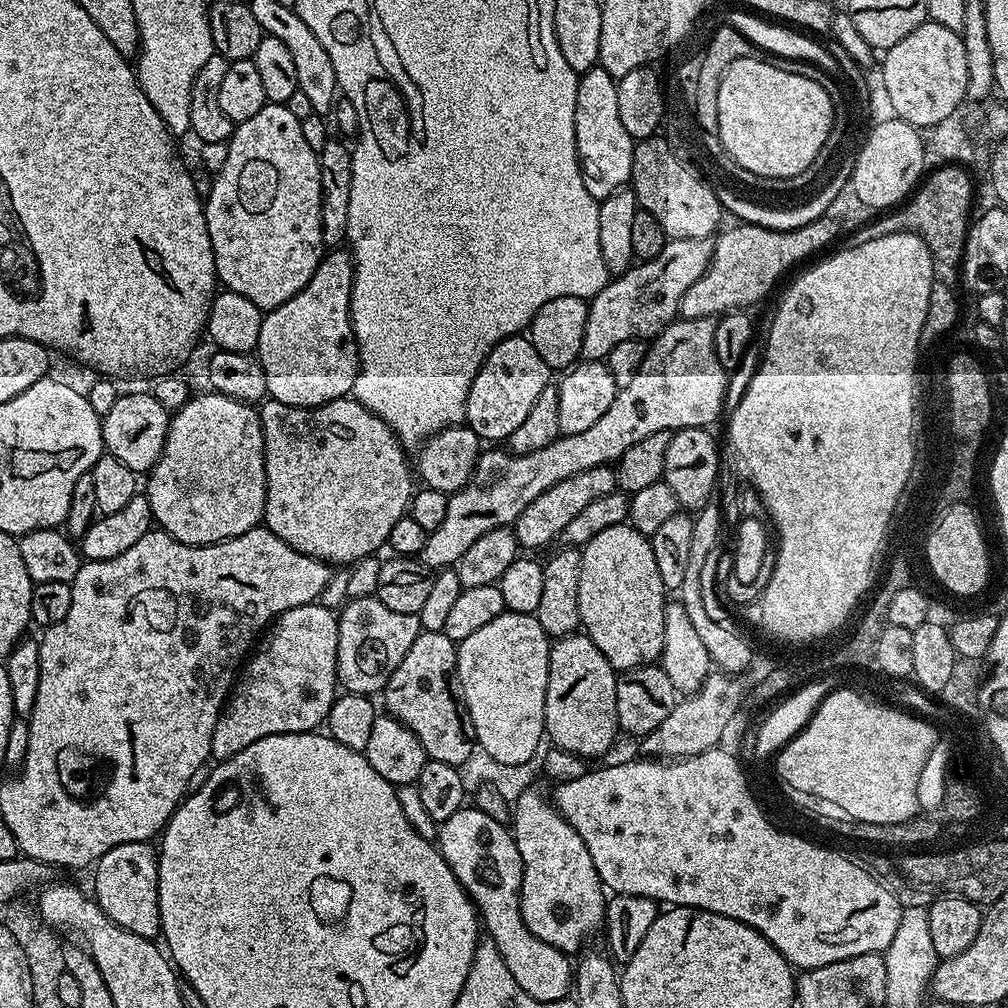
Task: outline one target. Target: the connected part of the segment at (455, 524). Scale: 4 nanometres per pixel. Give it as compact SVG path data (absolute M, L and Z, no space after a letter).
M713 317L686 320L677 318L651 341L647 354L644 355L642 366L638 366L638 374L634 374L630 386L619 389L610 402L610 410L590 426L590 430L582 430L582 434L561 435L550 446L542 446L533 452L518 452L503 450L504 452L481 451L476 468L471 478L462 490L451 493L448 498L446 518L442 526L429 532L428 541L420 551L419 559L427 564L429 569L444 570L455 565L486 534L495 528L507 528L515 525L516 519L538 498L538 494L546 494L550 486L562 482L566 478L576 476L591 468L602 468L619 461L620 455L634 442L642 442L642 438L650 438L655 432L677 432L679 428L708 428L720 416L724 408L724 395L728 392L729 373L718 362L714 350L714 330L716 320Z

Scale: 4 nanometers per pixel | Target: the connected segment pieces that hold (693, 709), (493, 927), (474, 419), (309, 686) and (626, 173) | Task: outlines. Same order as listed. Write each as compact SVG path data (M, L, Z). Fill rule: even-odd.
M714 670L696 693L677 701L674 710L660 726L640 741L641 755L650 758L684 759L697 756L717 747L745 696L749 695L750 682L745 675Z
M465 806L441 821L436 839L439 850L450 870L454 870L454 878L458 878L472 899L487 937L498 947L506 968L518 986L542 1002L567 999L574 986L573 963L567 953L542 942L525 926L520 910L524 863L513 833L487 812Z
M527 335L511 336L498 342L498 346L494 346L494 350L485 358L484 365L478 370L470 386L464 411L467 427L472 428L474 434L480 436L481 441L507 441L508 436L514 434L518 426L522 426L526 414L530 414L538 394L546 390L546 386L550 383L548 375L550 375L548 364L542 362L542 354L534 350L532 341Z
M317 602L294 606L294 610L277 616L259 641L258 650L247 657L238 690L231 693L230 706L220 713L211 759L228 760L267 736L319 729L327 721L330 706L338 695L337 658L338 616L333 609Z
M605 68L579 73L574 102L574 138L586 190L597 200L610 198L619 188L629 187L634 166L634 141L618 115L618 80Z

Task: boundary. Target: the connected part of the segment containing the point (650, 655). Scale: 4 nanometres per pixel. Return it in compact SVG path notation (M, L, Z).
M631 524L610 526L583 545L582 578L578 578L580 623L617 673L659 661L669 603L664 595L666 589L654 562L651 539Z

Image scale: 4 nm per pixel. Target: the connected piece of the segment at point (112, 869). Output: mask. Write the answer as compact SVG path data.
M142 840L126 842L106 850L106 854L102 854L102 858L96 861L94 865L94 871L96 871L94 899L96 903L118 926L122 926L122 930L130 930L130 934L138 934L147 940L152 940L161 935L160 903L158 902L159 865L157 849L151 843Z

